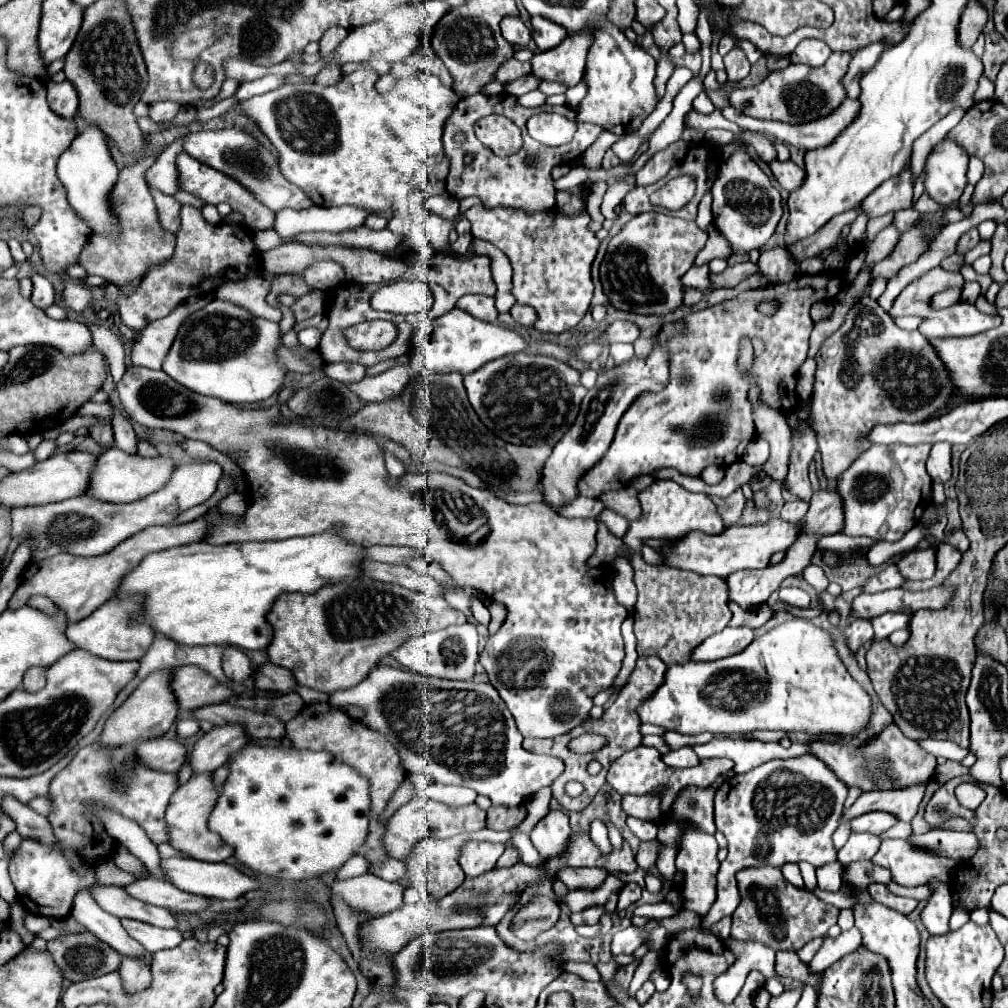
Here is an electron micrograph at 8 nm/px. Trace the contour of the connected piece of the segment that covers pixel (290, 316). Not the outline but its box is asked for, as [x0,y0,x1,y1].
[278,303,294,335]

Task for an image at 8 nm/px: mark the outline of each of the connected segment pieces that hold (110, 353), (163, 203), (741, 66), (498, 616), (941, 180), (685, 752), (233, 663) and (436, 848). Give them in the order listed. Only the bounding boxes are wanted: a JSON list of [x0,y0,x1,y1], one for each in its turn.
[[90,325,126,383],[150,187,182,233],[724,49,750,81],[488,601,506,633],[924,139,970,205],[662,747,698,769],[224,647,252,683],[406,833,470,899]]

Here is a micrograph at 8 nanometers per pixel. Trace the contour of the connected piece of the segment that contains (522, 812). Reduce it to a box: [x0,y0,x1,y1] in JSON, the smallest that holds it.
[488,805,526,831]

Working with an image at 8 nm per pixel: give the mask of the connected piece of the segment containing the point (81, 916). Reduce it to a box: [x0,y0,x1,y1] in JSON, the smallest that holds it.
[70,887,152,959]

